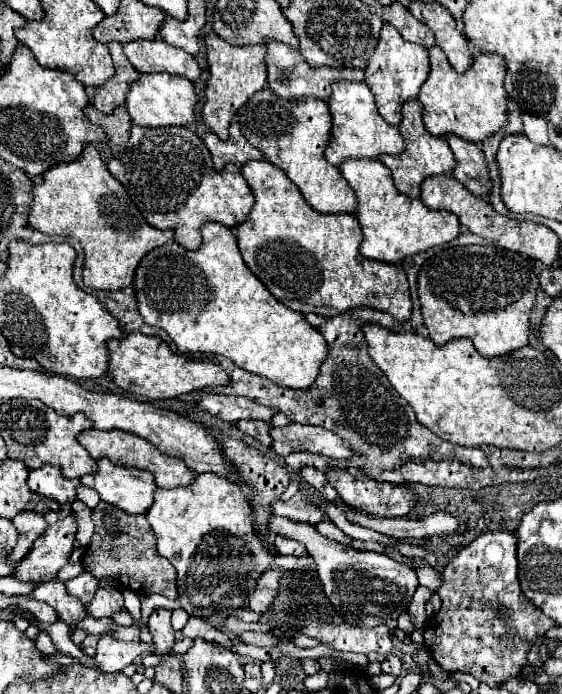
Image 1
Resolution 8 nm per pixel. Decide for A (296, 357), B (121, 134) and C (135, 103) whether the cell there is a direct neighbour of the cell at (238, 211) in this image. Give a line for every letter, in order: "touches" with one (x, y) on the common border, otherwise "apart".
A: touches (201, 235)
B: touches (126, 145)
C: touches (160, 127)

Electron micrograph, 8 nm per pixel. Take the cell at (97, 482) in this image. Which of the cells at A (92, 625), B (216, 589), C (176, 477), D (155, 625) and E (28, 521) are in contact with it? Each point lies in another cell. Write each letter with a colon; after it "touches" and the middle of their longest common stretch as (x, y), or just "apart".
A: apart
B: touches (152, 500)
C: touches (130, 467)
D: apart
E: apart

